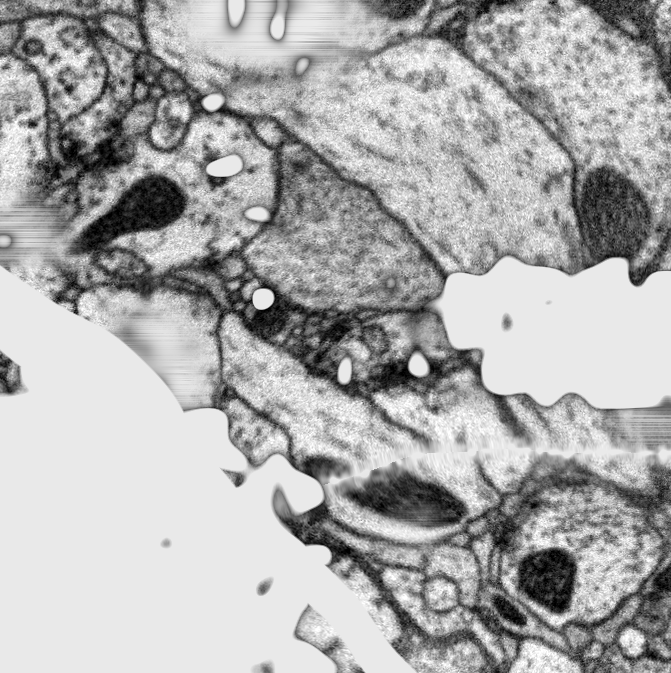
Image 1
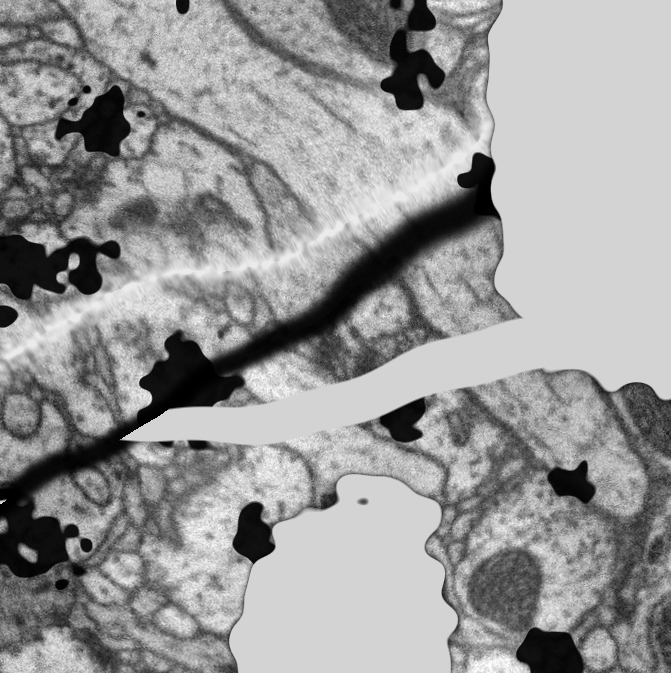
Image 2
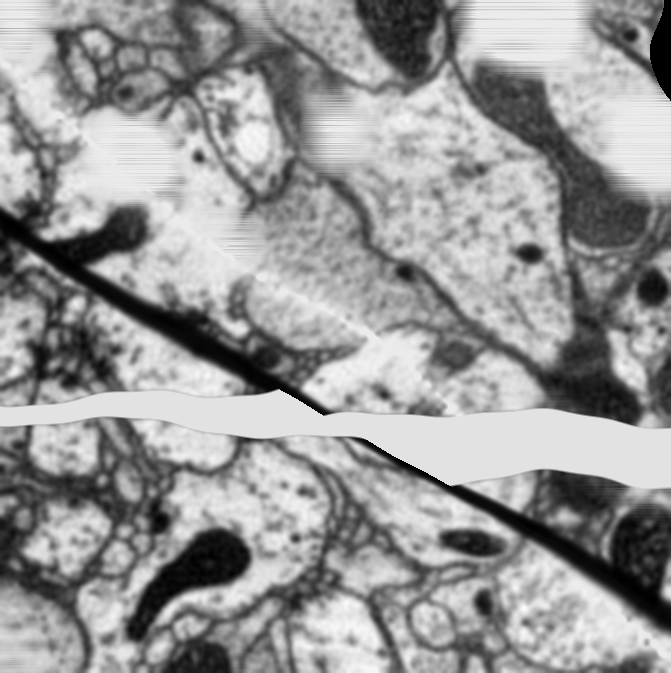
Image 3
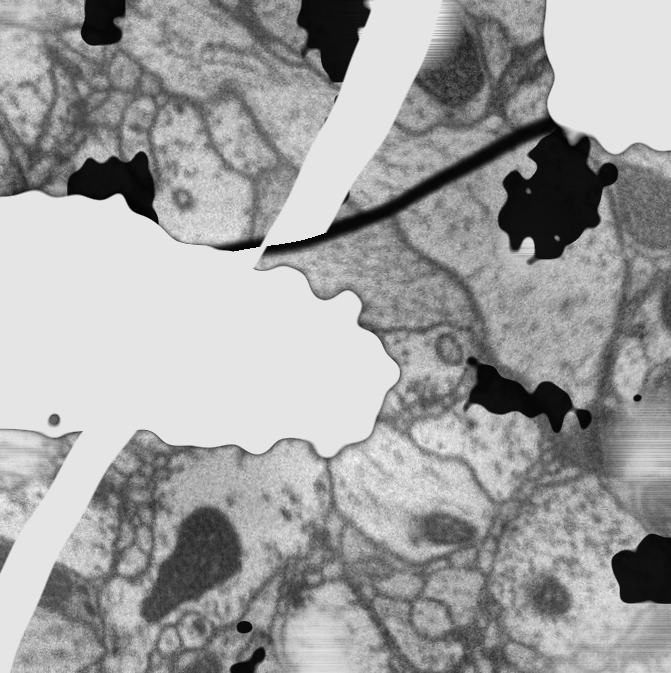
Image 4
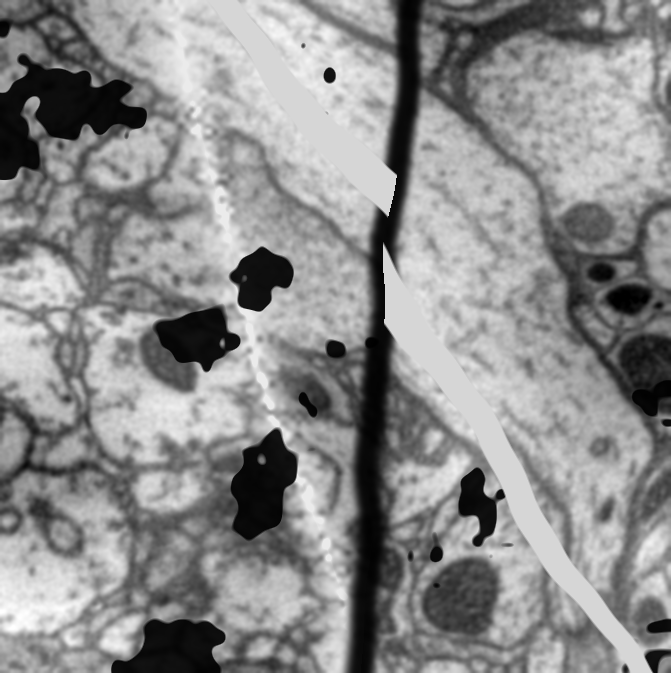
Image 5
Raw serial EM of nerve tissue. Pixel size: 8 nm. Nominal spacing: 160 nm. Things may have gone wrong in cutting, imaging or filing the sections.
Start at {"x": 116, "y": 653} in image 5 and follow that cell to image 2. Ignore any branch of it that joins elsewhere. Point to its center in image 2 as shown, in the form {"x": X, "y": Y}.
{"x": 126, "y": 569}

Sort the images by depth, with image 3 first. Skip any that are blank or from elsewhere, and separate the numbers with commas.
3, 4, 1, 2, 5

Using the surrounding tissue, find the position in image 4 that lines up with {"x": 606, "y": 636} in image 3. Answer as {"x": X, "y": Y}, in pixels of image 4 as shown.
{"x": 604, "y": 624}

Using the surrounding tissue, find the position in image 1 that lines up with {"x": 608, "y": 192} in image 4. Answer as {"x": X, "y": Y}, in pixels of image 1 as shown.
{"x": 579, "y": 193}

